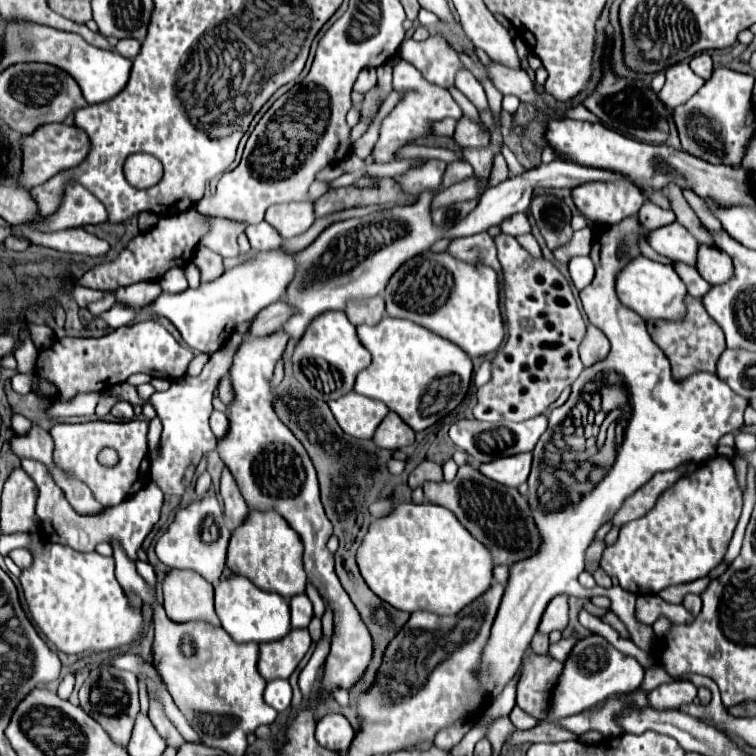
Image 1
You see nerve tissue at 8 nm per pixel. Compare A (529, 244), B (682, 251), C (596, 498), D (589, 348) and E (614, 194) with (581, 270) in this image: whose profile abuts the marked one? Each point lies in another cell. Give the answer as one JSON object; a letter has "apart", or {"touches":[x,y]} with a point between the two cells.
{"A":"apart","B":"apart","C":{"touches":[594,273]},"D":"apart","E":"apart"}

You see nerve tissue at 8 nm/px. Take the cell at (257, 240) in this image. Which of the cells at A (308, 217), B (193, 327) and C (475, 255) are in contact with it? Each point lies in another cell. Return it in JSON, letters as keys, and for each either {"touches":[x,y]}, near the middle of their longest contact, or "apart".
{"A":{"touches":[274,228]},"B":{"touches":[267,250]},"C":"apart"}

